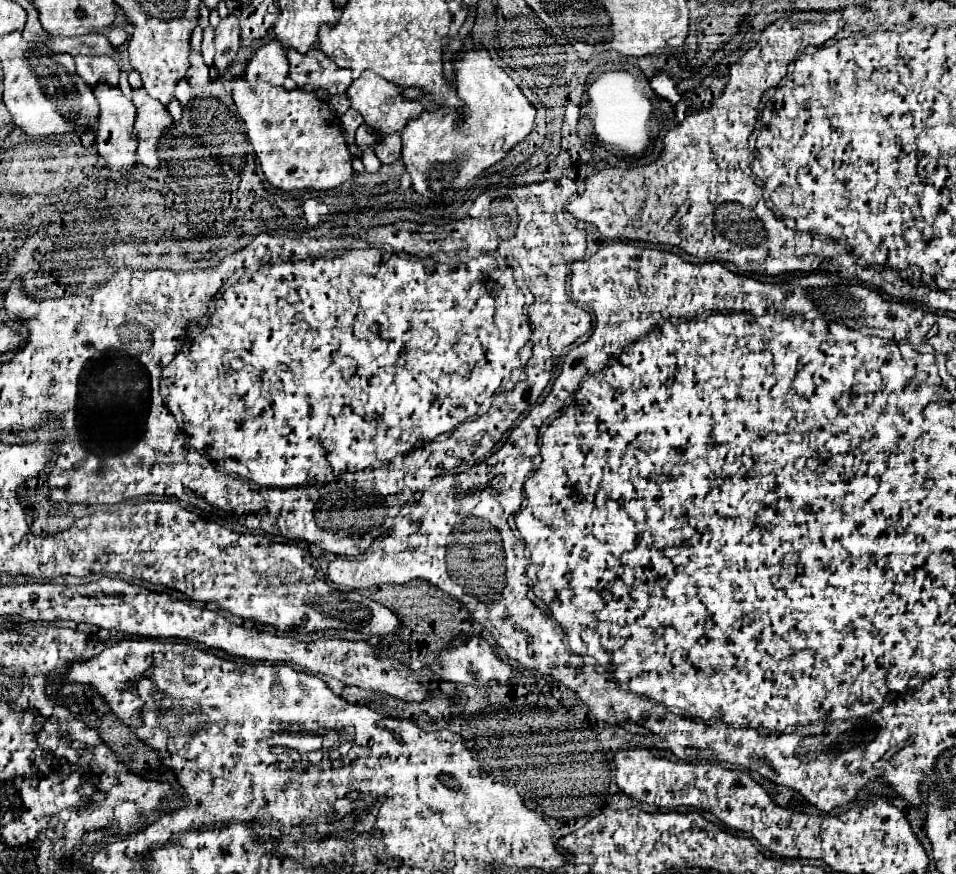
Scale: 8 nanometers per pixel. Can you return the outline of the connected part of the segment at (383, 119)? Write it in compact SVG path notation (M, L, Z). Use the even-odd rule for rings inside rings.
M363 72L361 78L357 78L351 88L347 88L347 98L351 102L351 108L361 112L365 124L373 126L377 136L387 136L387 134L393 134L393 132L401 132L403 126L407 124L407 120L411 118L417 118L423 108L433 108L431 102L421 102L421 100L407 100L401 92L399 86L383 80L381 76L375 76L373 72Z

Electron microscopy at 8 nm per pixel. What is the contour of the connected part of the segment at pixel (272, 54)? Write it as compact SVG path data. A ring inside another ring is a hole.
M263 40L263 44L259 44L259 48L245 64L245 78L251 84L265 80L275 86L281 86L287 72L289 68L285 50L277 40Z

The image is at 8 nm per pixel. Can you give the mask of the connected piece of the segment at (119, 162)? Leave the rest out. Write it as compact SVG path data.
M99 82L93 88L93 94L99 102L99 120L97 120L97 132L95 132L95 146L101 156L105 156L107 166L111 170L121 170L121 168L131 168L135 160L135 150L137 150L137 138L133 132L133 120L135 120L135 106L133 102L123 96L119 86L109 86L105 82Z

